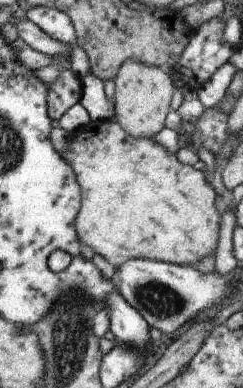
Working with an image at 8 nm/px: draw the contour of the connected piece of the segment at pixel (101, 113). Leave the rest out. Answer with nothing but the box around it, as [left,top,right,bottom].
[79,74,117,123]

